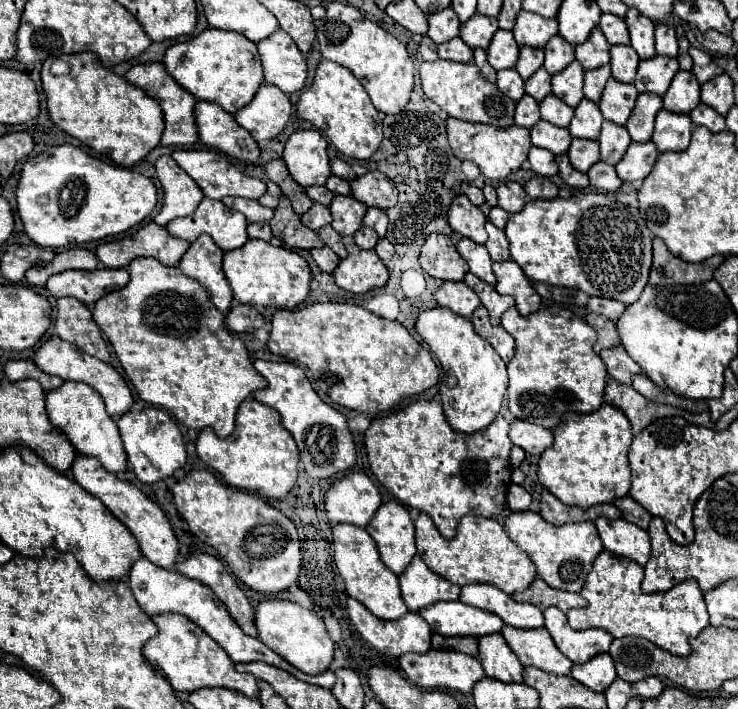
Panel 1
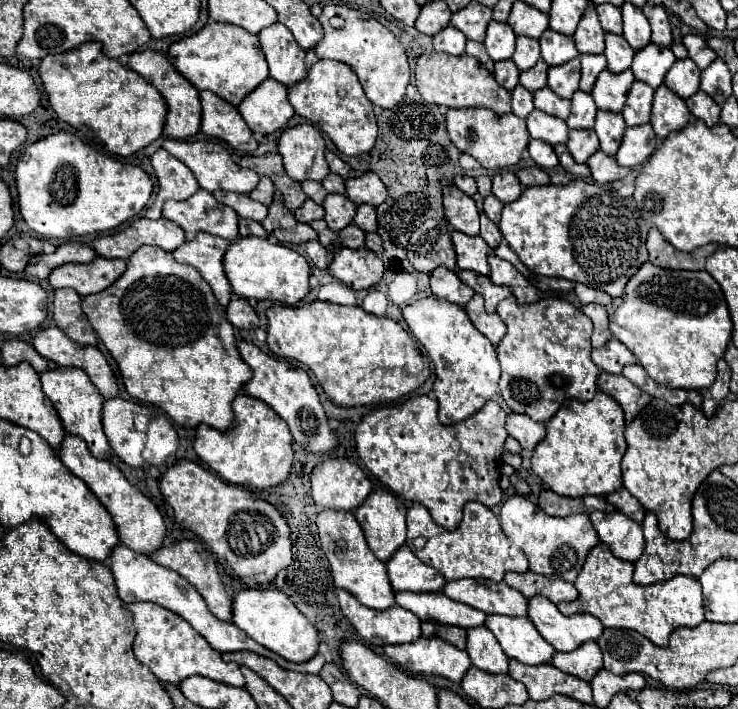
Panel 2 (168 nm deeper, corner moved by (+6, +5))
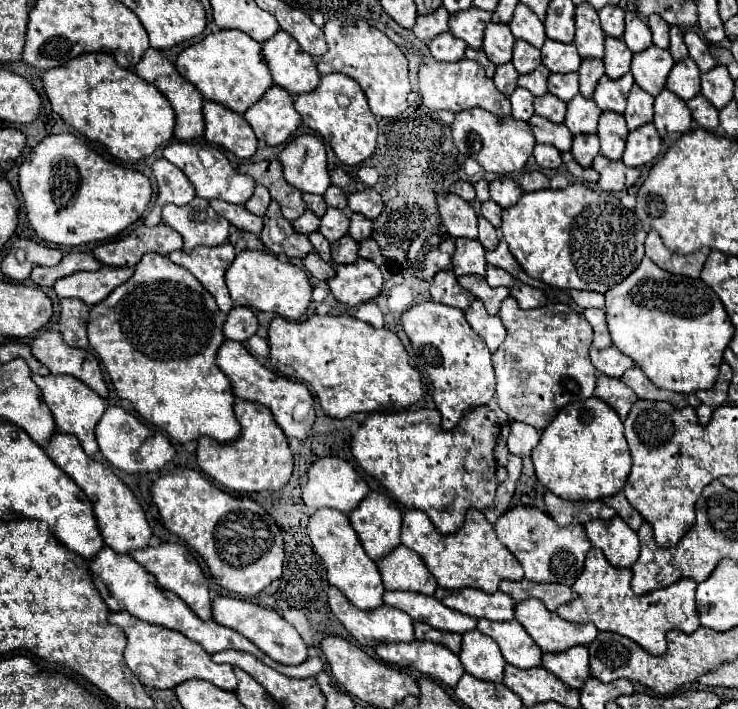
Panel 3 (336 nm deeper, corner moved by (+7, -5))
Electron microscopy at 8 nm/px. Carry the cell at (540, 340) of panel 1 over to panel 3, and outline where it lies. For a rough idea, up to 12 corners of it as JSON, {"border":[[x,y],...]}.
{"border":[[566,304],[522,310],[492,354],[498,406],[544,430],[594,396],[592,326]]}

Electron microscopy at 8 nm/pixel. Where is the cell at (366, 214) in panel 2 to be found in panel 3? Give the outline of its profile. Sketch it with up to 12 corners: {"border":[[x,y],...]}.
{"border":[[350,216],[350,236],[356,242],[370,238],[372,220]]}

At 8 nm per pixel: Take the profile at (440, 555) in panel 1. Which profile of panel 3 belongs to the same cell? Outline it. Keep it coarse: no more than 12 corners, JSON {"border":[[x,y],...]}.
{"border":[[472,508],[440,534],[406,510],[402,544],[440,588],[496,592],[524,578],[494,526]]}

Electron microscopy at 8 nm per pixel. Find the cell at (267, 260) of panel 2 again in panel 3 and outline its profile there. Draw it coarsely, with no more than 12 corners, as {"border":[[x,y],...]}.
{"border":[[242,250],[226,270],[236,306],[298,320],[312,294],[302,268]]}

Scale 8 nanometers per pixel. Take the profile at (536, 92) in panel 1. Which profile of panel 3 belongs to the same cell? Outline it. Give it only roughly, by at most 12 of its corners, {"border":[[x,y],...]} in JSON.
{"border":[[540,64],[534,72],[520,76],[518,86],[534,96],[546,94],[548,68]]}

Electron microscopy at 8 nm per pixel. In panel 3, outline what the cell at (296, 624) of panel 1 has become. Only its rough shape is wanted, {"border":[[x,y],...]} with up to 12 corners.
{"border":[[220,596],[212,618],[280,664],[308,646],[276,610]]}

